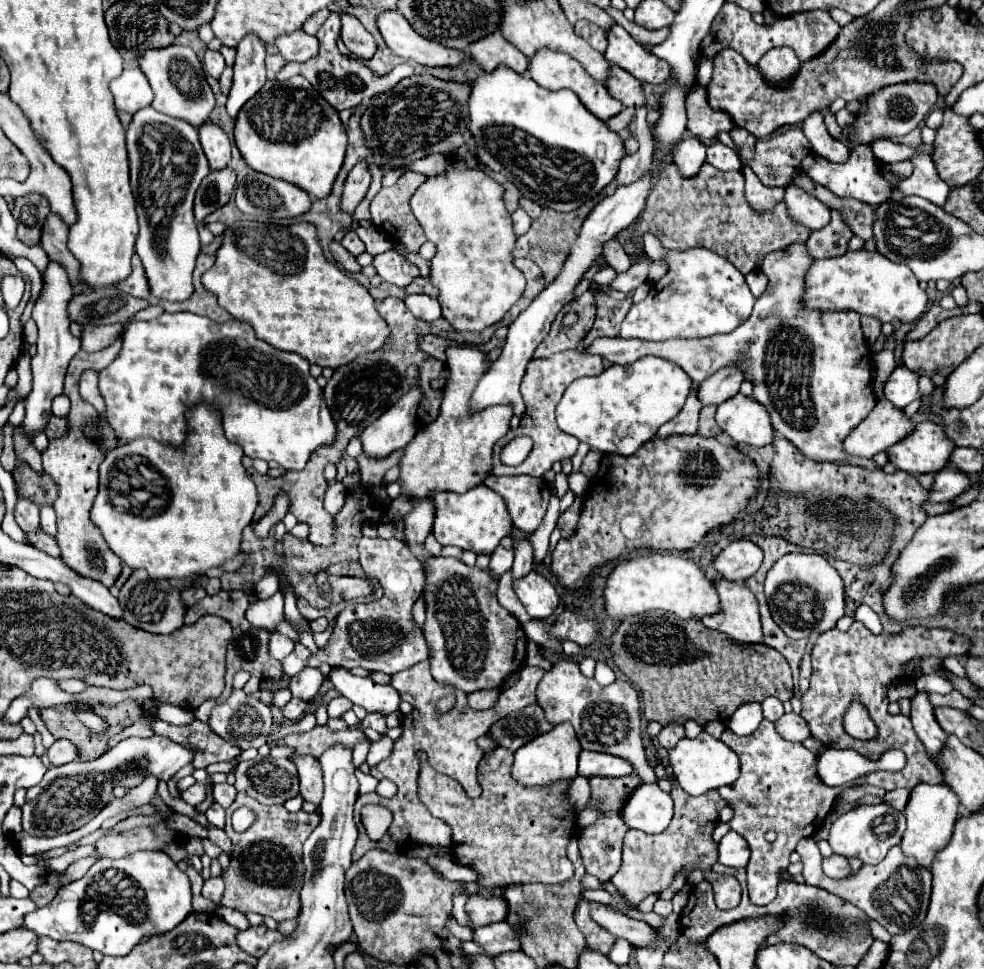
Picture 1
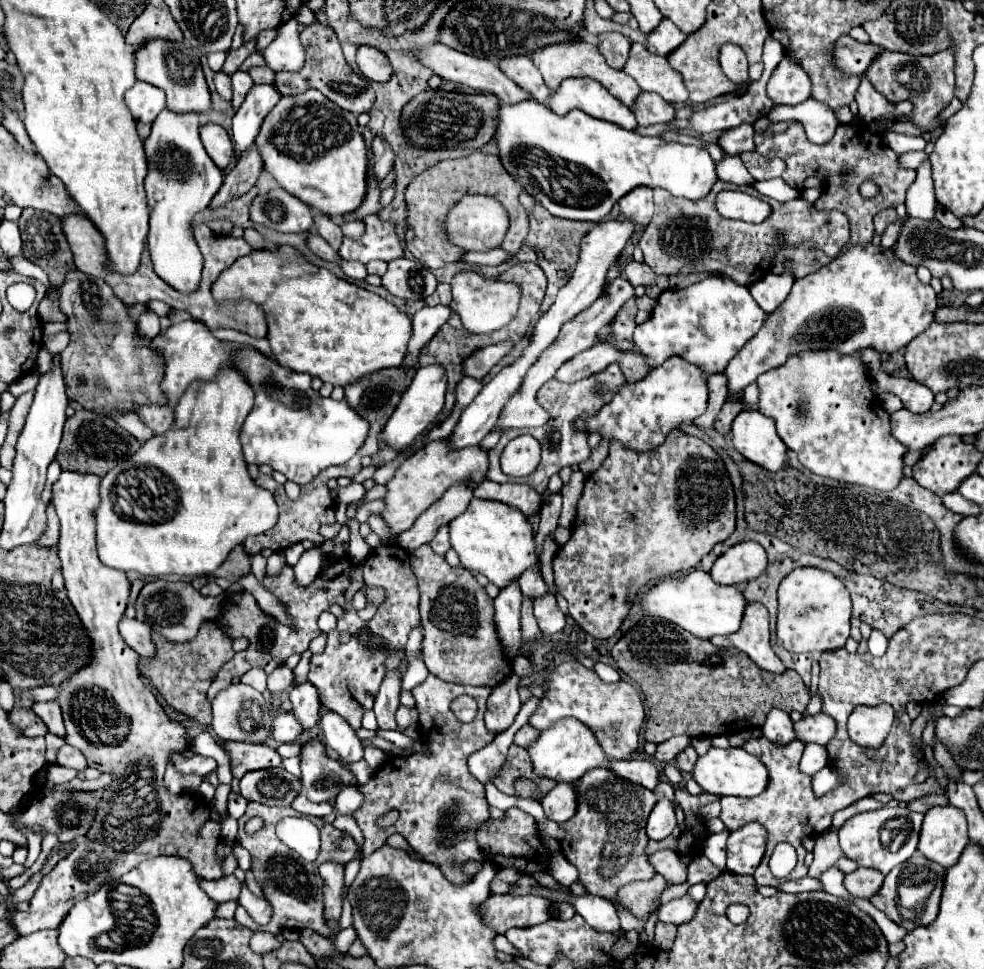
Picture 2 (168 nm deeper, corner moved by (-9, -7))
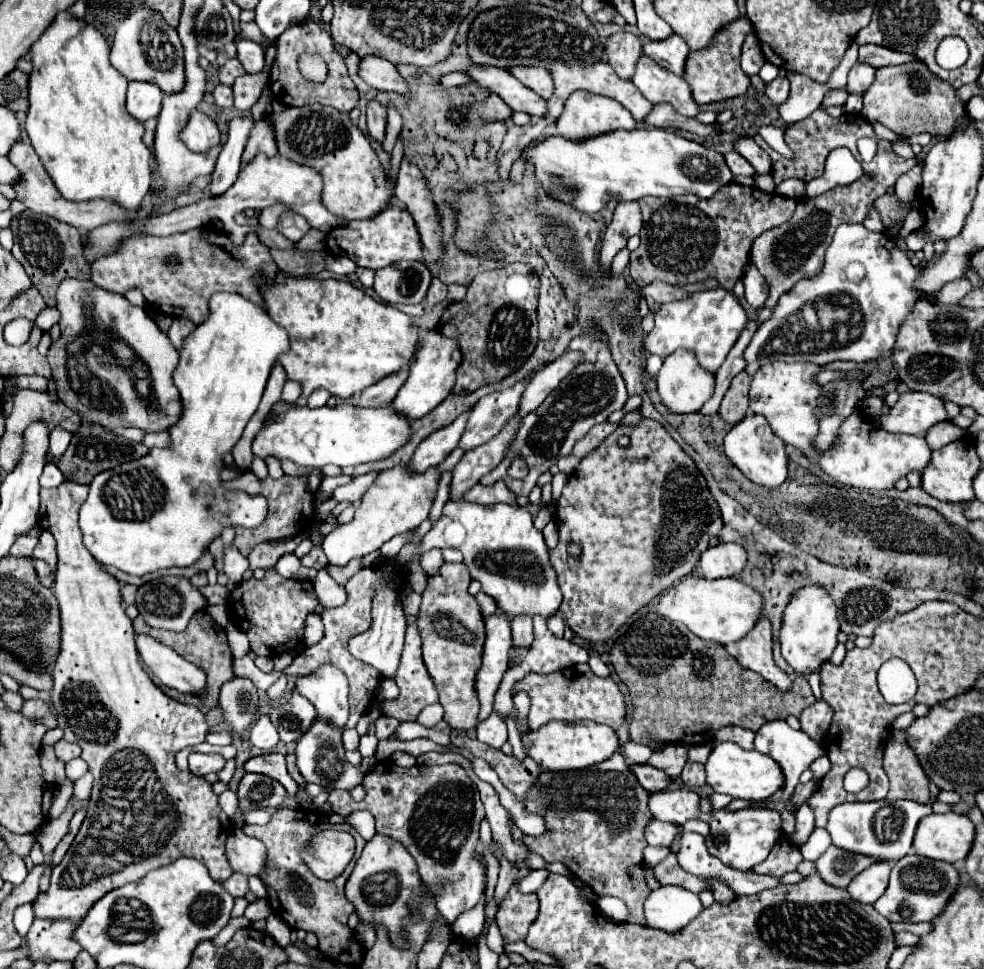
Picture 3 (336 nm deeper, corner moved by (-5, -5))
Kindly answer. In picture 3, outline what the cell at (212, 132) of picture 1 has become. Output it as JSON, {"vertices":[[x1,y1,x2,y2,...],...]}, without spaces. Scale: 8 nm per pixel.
{"vertices":[[194,110,180,138,192,152,206,152,220,142,220,132,218,132,216,122,208,114]]}

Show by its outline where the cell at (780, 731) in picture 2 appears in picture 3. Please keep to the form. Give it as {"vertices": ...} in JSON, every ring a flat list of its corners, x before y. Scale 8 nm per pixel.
{"vertices":[[774,720,774,722,764,724,764,726,756,732,756,738,754,738,754,750,758,750,760,754,766,754,766,756,774,758,774,760,782,766,782,770,784,770,784,774,786,774,786,786,784,786,782,798,780,798,780,800,767,799,757,802,744,799,733,799,727,808,732,811,755,808,757,804,761,804,762,808,778,810,778,814,782,816,782,828,784,828,784,834,790,836,790,834,794,832,794,814,792,814,790,810,786,810,786,804,788,804,788,800,790,800,790,796,792,796,792,792,794,792,794,788,796,788,796,784,798,784,800,774,802,774,806,768,810,768,810,764,812,764,816,758,824,756,824,754,826,754,826,748,824,748,820,742,814,742,814,740,812,740,810,736,806,736,802,730,794,730,794,728,790,728,784,720]]}

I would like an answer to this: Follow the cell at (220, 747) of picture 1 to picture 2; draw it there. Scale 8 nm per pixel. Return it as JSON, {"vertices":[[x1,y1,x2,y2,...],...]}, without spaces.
{"vertices":[[222,740,220,746,230,758,230,770,234,778,242,778,250,770,260,768,274,768,280,766,280,756,274,748,268,746,256,746,256,744,244,744,244,742,228,742]]}

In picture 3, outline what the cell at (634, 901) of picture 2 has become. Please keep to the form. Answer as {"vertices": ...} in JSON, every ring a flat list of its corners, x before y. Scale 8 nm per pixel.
{"vertices":[[670,852,662,862,656,864,656,878,660,884,678,884,678,886,684,886,696,894,700,894,704,890,712,890,708,886,708,882,704,882,702,878,694,878,692,874,684,874,684,870,676,862,674,852]]}

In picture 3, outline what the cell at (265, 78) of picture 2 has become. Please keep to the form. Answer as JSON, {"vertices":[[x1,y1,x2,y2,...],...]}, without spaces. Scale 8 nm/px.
{"vertices":[[236,58,228,60,224,66,218,68,218,78,220,78,220,82,222,82,222,84,228,84,228,86,232,86,234,80,236,80,238,76,242,76,242,74,246,74,246,72,242,70,242,64,236,62]]}

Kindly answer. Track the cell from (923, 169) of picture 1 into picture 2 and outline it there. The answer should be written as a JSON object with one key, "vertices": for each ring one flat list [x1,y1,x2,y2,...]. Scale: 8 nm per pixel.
{"vertices":[[936,204,936,220,940,224,944,224,946,228,958,228,958,226,962,226,960,220,948,208,944,208,942,204]]}

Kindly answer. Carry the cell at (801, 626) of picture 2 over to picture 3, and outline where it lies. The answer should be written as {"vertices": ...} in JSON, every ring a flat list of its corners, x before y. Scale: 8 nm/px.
{"vertices":[[806,586,794,594,794,598,790,600,782,616,782,630,780,630,782,656,798,676,812,674,820,670,824,662,830,660,836,648,838,632,840,632,840,626,836,618,836,606,830,594,826,594,826,590,820,586]]}

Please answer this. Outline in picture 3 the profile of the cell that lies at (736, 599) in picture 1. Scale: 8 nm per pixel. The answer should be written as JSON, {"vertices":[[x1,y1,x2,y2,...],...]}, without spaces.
{"vertices":[[764,616,746,638,726,646,726,650,738,660,738,664,742,664,742,668,760,674,780,692,788,692,792,688,790,676,782,672,772,660,772,626]]}

